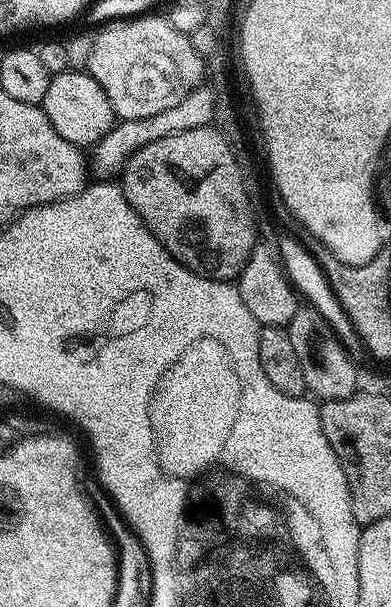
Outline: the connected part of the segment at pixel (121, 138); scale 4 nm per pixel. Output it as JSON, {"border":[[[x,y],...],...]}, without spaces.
{"border":[[[202,84],[193,89],[187,96],[183,96],[183,100],[179,100],[179,104],[166,108],[164,112],[159,112],[156,116],[143,116],[143,120],[135,120],[134,122],[118,121],[107,132],[107,136],[103,136],[103,140],[99,140],[97,145],[92,147],[92,173],[94,170],[97,173],[96,177],[101,180],[112,179],[114,176],[120,175],[121,171],[125,169],[125,165],[128,164],[131,155],[139,148],[151,144],[163,136],[171,136],[175,132],[191,132],[191,128],[203,128],[210,125],[214,115],[214,105],[213,91],[208,85]]]}

